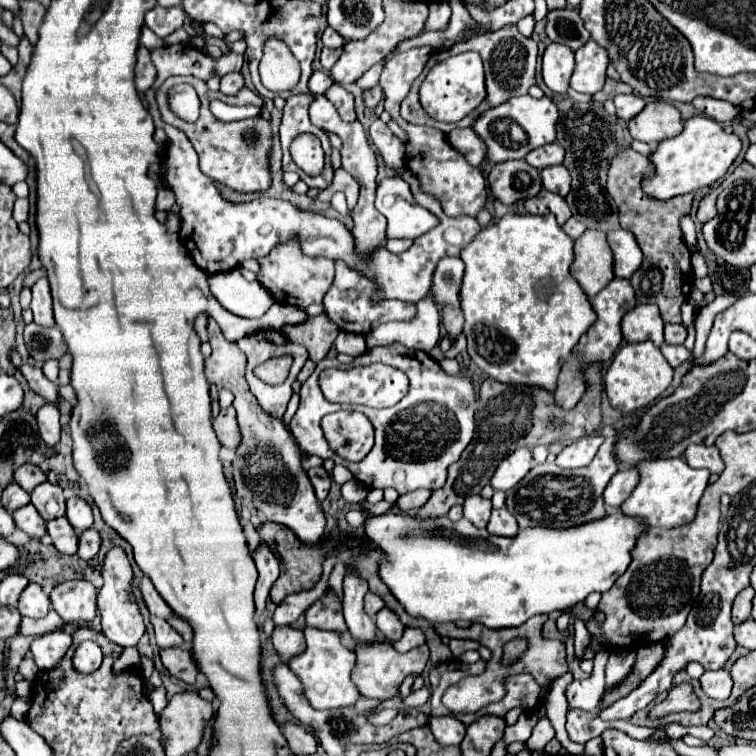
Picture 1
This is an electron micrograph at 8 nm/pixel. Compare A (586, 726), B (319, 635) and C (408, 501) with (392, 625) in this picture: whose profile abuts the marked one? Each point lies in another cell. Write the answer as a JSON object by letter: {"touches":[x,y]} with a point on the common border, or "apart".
{"A":"apart","B":"apart","C":"apart"}

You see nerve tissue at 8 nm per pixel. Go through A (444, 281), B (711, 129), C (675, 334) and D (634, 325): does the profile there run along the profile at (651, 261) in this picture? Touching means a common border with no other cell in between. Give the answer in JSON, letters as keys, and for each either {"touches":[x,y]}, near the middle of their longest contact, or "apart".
{"A":"apart","B":{"touches":[652,197]},"C":{"touches":[674,322]},"D":{"touches":[656,308]}}

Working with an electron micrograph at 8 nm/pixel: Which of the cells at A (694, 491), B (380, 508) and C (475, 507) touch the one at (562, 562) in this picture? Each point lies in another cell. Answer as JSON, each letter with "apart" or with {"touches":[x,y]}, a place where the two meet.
{"A":{"touches":[635,516]},"B":{"touches":[377,515]},"C":{"touches":[473,524]}}

